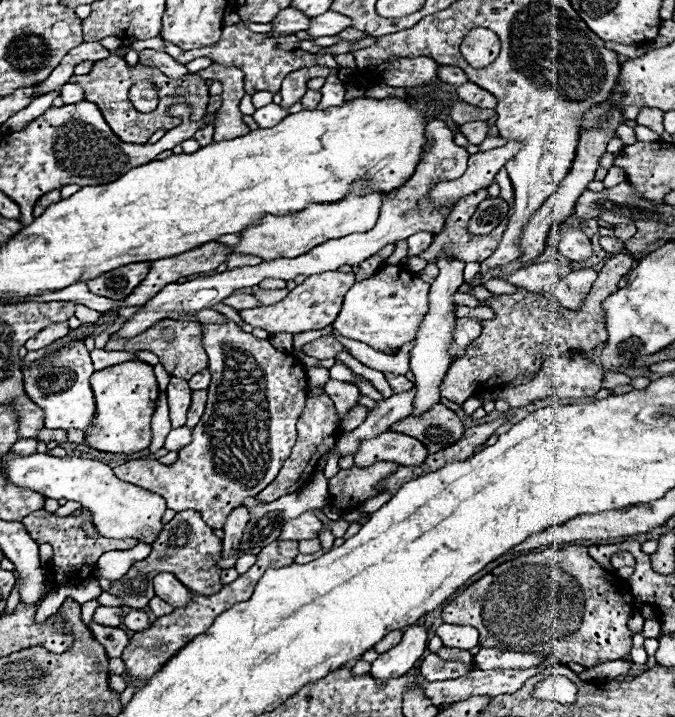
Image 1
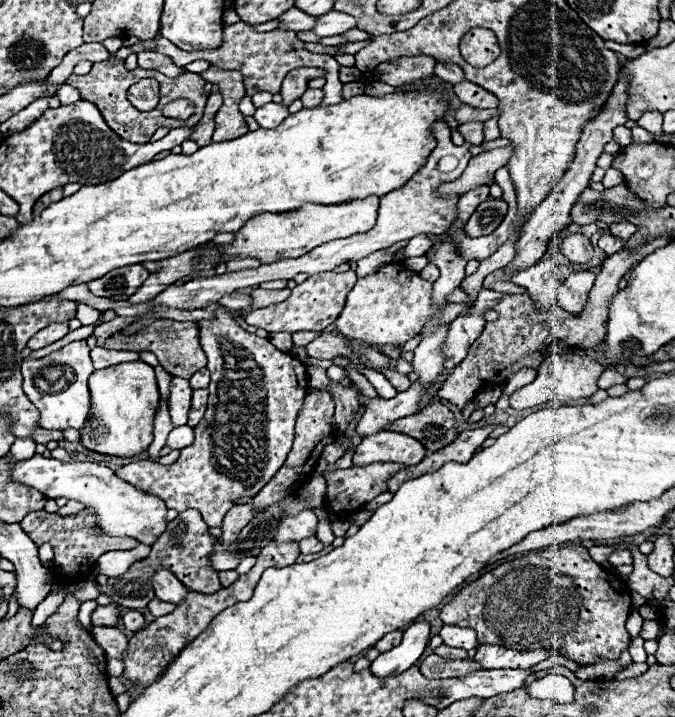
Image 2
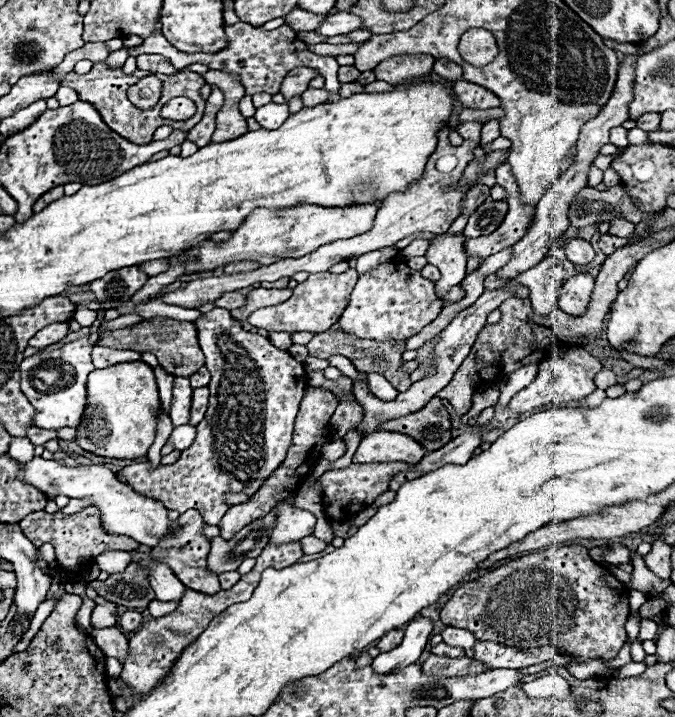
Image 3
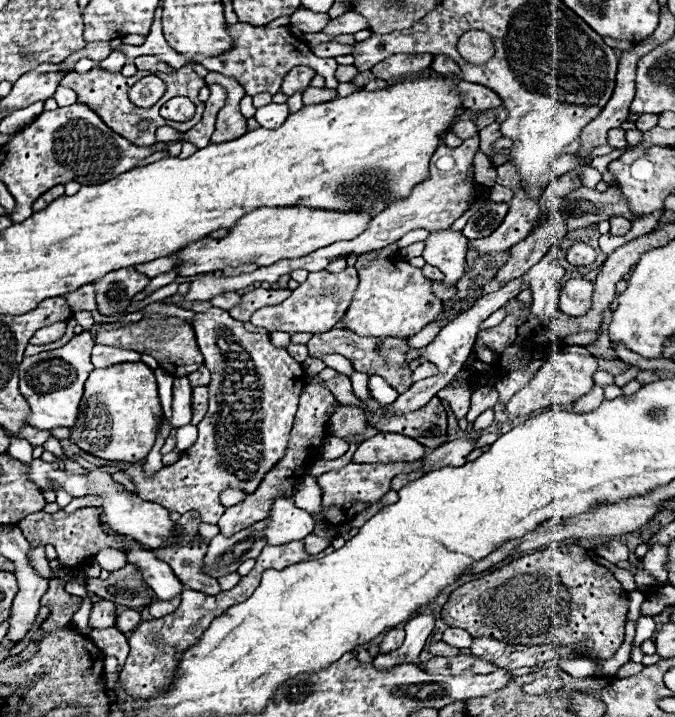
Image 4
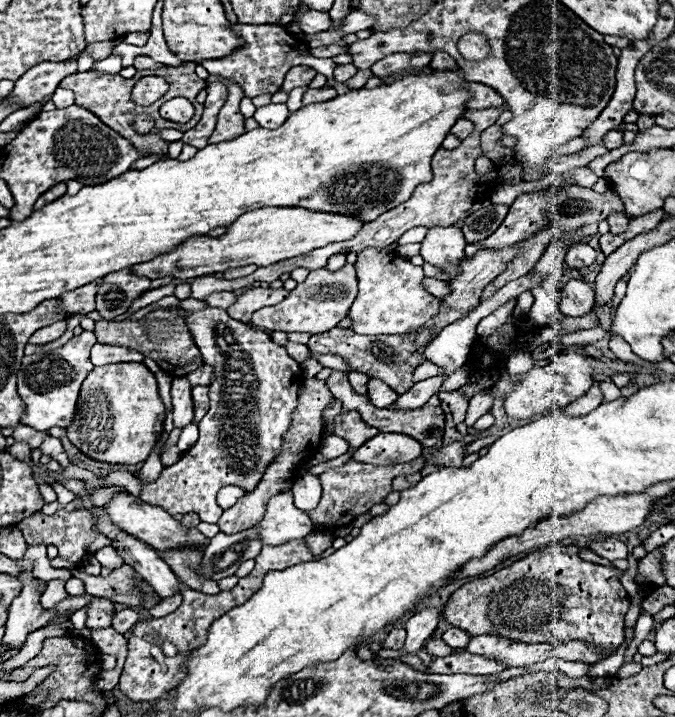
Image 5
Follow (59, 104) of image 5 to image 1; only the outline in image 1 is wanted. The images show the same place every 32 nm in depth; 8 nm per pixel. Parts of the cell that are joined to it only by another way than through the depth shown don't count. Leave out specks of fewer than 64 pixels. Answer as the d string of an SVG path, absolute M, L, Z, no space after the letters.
M68 82L68 84L64 84L64 86L62 86L62 94L60 94L60 98L64 100L64 104L80 102L80 100L84 100L84 90L82 90L78 84Z

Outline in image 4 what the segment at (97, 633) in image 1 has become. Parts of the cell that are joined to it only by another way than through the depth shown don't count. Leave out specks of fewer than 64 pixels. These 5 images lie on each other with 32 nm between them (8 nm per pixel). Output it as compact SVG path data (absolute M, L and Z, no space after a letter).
M104 628L104 630L92 630L90 632L90 638L92 642L104 652L104 654L110 654L118 660L120 664L119 670L122 670L122 664L126 662L126 656L128 656L128 640L124 634L120 634L120 630L116 628Z

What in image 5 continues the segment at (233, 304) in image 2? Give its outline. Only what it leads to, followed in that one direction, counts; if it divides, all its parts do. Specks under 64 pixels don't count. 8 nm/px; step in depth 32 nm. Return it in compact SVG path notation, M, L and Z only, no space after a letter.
M212 294L212 296L206 298L206 302L212 308L224 308L224 310L228 310L236 302L236 298L238 298L236 294Z

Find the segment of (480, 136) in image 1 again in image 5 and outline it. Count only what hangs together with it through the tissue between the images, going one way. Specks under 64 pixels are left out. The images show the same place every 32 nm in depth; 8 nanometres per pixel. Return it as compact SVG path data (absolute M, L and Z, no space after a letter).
M460 118L454 126L452 126L452 134L456 136L456 138L460 138L460 140L464 140L466 136L470 136L472 134L472 130L474 130L474 124L470 122L470 120L464 120L464 118Z

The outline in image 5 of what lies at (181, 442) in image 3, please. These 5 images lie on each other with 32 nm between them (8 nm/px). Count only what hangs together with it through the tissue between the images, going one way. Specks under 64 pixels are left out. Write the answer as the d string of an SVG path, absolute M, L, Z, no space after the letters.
M188 424L186 428L182 428L180 432L180 438L178 438L178 448L184 452L188 450L188 446L192 446L198 438L198 426L196 424Z

